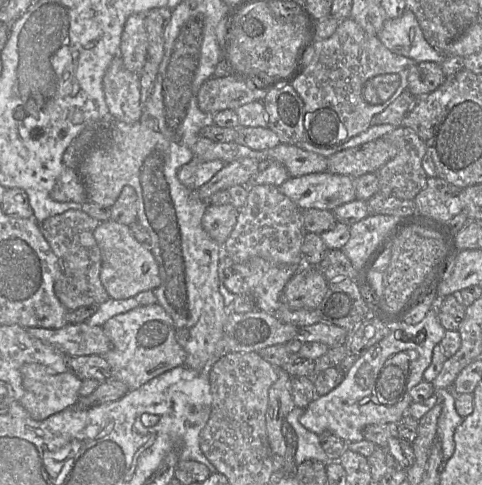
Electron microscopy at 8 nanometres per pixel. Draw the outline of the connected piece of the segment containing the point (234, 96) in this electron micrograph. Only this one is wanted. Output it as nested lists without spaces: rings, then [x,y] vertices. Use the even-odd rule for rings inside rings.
[[[227,75],[211,77],[200,87],[197,95],[198,107],[205,114],[212,116],[216,112],[236,110],[242,105],[261,101],[266,91],[254,87],[246,79],[237,79]]]

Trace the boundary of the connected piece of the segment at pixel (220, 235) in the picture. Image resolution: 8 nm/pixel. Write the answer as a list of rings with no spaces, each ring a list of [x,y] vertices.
[[[208,204],[202,217],[202,226],[207,234],[222,246],[232,232],[239,209],[230,204]]]

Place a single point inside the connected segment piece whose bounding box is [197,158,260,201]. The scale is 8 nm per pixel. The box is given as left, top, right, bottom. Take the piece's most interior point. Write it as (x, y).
(238, 172)

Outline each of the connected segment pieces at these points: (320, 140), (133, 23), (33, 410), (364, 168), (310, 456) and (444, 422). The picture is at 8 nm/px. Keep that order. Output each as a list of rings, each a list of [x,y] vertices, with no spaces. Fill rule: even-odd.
[[[340,21],[332,36],[314,43],[304,53],[292,87],[304,103],[304,140],[319,147],[345,143],[366,131],[372,118],[384,111],[408,87],[408,75],[418,63],[386,48],[377,36],[366,33],[355,21]]]
[[[133,14],[125,22],[120,45],[120,55],[125,67],[141,75],[148,51],[148,35],[145,14]]]
[[[32,363],[21,367],[23,396],[19,404],[36,421],[74,406],[82,381],[70,371],[57,373]]]
[[[383,137],[327,157],[327,170],[333,174],[358,178],[377,172],[397,154],[397,148]]]
[[[295,408],[286,416],[288,422],[297,435],[297,450],[295,454],[295,464],[299,466],[308,460],[316,460],[328,465],[330,460],[320,443],[320,436],[307,430],[301,423],[300,418],[305,409]]]
[[[437,390],[436,394],[442,411],[438,418],[437,442],[439,443],[445,461],[450,459],[455,450],[454,433],[462,423],[462,416],[456,410],[456,394],[452,390]]]

